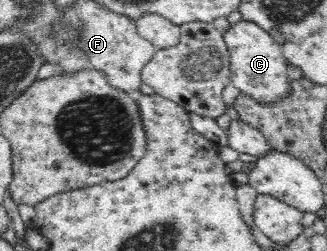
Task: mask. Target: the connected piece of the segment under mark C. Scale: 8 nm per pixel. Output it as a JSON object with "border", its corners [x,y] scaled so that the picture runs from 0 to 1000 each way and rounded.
{"border":[[[743,80],[706,96],[682,147],[703,211],[703,315],[713,343],[792,414],[859,410],[865,394],[890,386],[896,367],[887,331],[902,315],[878,299],[884,251],[856,179],[823,131],[774,88]]]}

